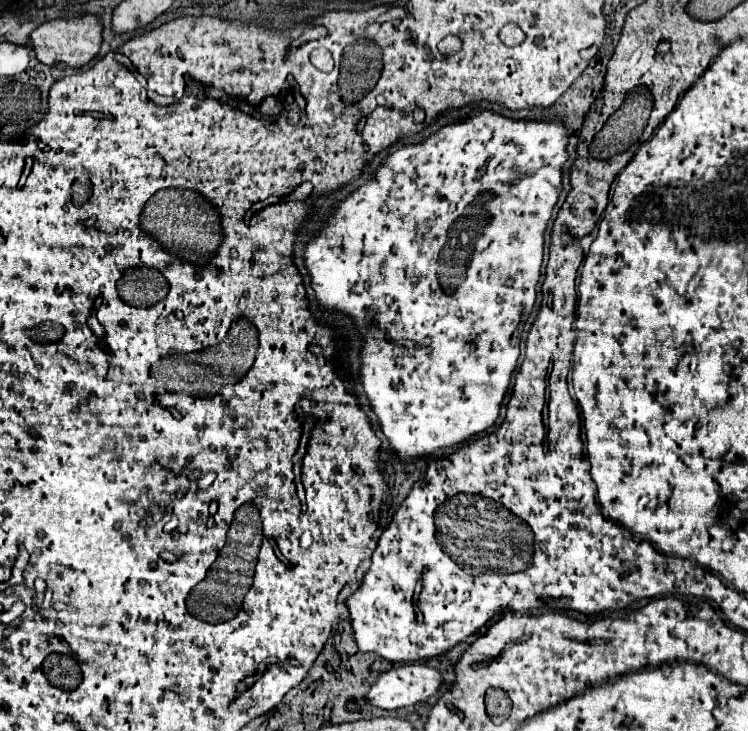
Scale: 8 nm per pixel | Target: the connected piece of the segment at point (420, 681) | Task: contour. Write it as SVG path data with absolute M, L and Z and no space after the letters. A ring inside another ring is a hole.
M408 663L382 673L370 687L366 699L382 709L400 709L436 695L442 681L438 669L422 663Z

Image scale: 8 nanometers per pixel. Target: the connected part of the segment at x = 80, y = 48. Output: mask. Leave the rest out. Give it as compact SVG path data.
M82 15L76 19L54 19L54 21L46 21L42 23L28 41L34 51L36 57L42 63L48 65L68 65L68 67L82 67L86 63L90 63L96 53L100 51L100 43L102 43L102 21L96 15Z

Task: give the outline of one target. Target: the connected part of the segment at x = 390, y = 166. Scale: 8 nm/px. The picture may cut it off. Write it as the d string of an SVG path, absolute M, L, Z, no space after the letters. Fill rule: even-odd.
M488 109L474 111L462 121L446 123L436 133L428 135L422 143L404 145L396 153L388 155L374 171L374 177L366 179L362 187L342 199L338 207L328 213L326 221L322 221L320 231L306 243L304 263L310 273L312 285L320 289L314 291L320 309L324 313L338 311L348 315L356 329L364 335L364 343L360 347L360 381L368 395L370 407L376 413L380 427L384 429L384 435L388 437L390 447L400 461L410 463L436 451L456 447L496 423L500 405L520 357L520 349L512 341L512 335L516 333L518 323L524 317L524 309L532 309L532 305L536 303L544 231L562 191L562 167L568 157L568 129L558 115L550 119L512 119ZM366 311L372 313L372 321L366 319Z

